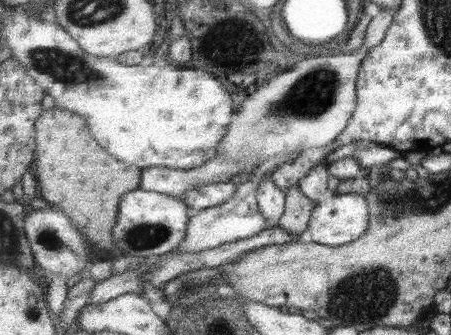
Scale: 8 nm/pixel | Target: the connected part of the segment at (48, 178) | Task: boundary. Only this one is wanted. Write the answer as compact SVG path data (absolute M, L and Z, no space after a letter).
M59 107L43 111L37 121L36 179L41 185L42 198L61 207L98 255L101 251L115 255L118 249L114 245L112 227L121 211L121 196L140 188L142 169L117 161L89 135L91 129L85 117Z

